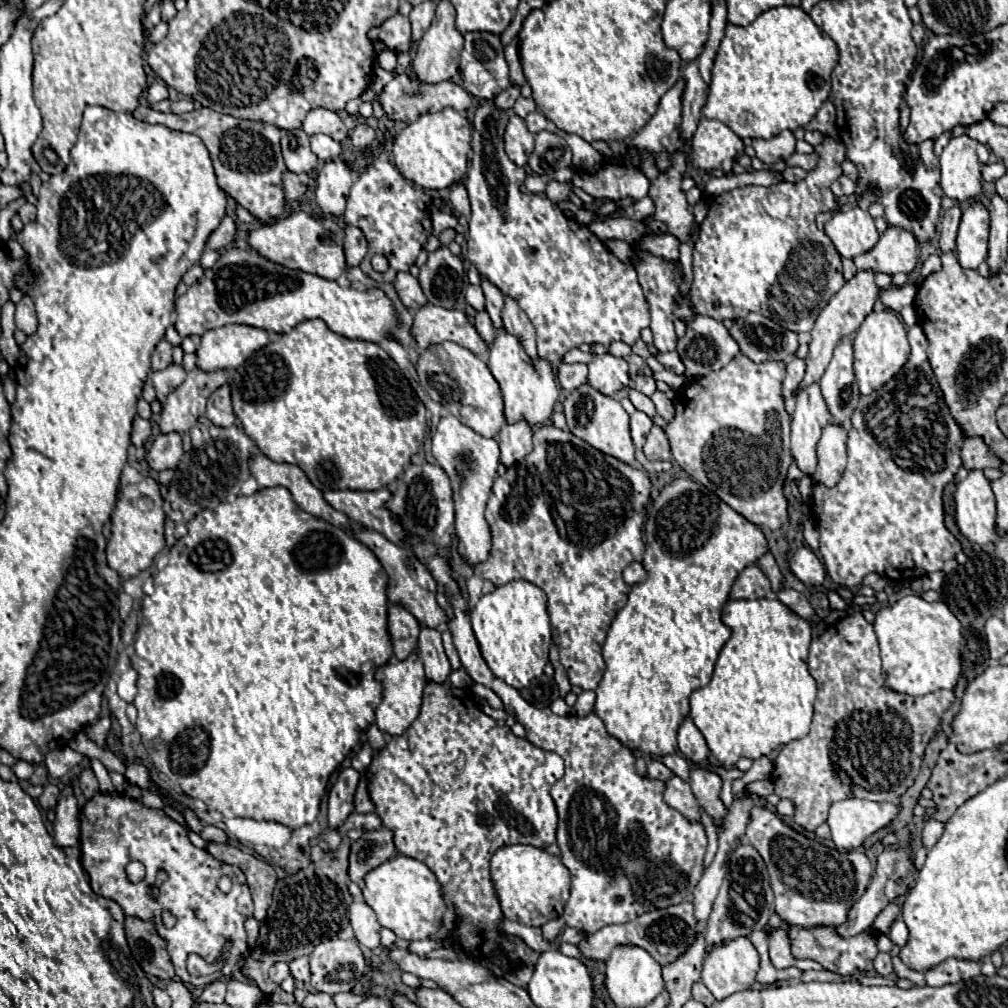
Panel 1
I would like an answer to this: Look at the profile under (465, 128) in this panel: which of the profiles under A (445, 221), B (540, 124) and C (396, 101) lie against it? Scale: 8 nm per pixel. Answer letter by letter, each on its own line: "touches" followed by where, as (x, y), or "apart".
A: apart
B: apart
C: touches (435, 112)

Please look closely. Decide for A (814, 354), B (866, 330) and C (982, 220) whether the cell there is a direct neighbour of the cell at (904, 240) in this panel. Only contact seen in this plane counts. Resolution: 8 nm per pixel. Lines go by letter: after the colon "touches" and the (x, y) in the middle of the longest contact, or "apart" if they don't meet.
A: touches (866, 271)
B: apart
C: apart

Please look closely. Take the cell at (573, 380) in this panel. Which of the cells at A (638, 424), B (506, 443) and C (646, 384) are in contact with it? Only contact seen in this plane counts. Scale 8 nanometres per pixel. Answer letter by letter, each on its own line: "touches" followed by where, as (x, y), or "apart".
A: apart
B: apart
C: apart

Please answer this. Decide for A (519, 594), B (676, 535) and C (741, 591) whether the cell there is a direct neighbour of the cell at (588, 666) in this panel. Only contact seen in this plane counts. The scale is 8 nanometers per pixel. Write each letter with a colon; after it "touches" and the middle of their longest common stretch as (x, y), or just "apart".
A: touches (544, 594)
B: touches (606, 635)
C: apart

